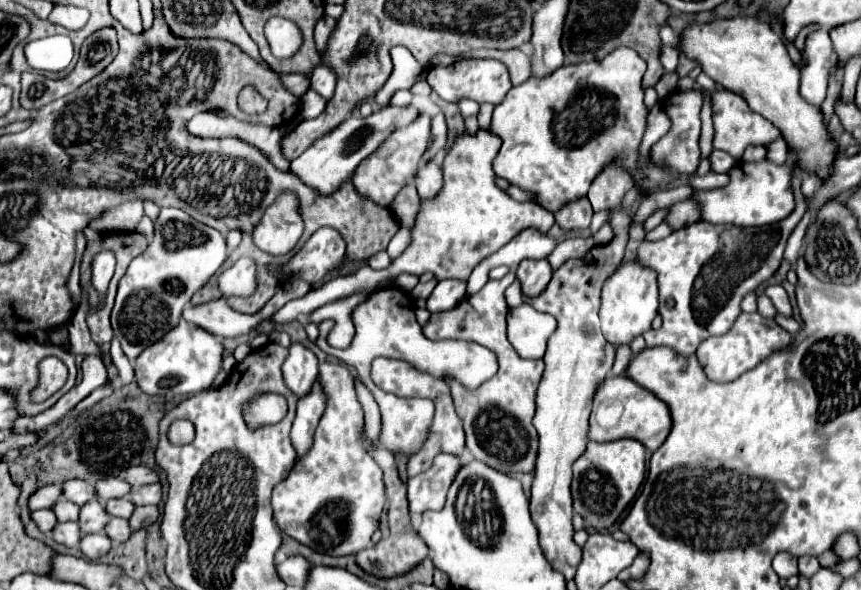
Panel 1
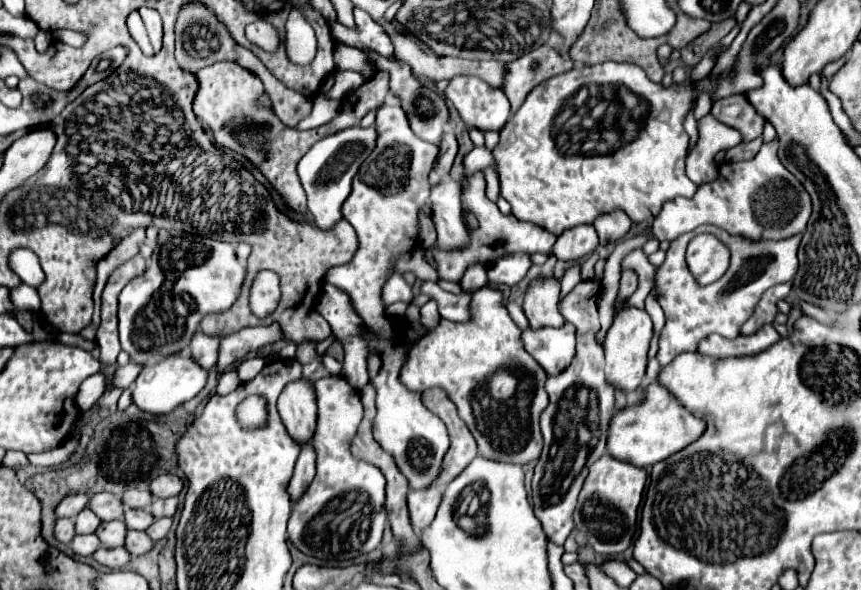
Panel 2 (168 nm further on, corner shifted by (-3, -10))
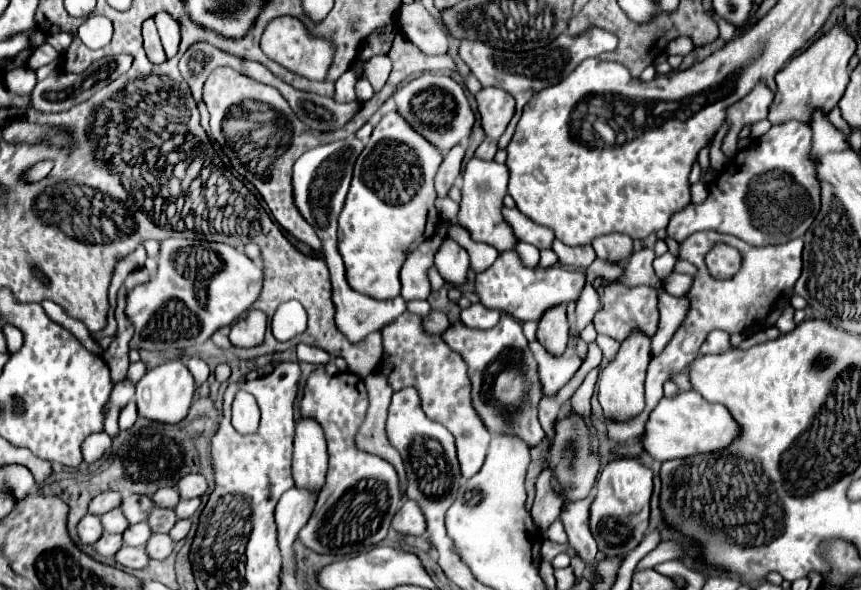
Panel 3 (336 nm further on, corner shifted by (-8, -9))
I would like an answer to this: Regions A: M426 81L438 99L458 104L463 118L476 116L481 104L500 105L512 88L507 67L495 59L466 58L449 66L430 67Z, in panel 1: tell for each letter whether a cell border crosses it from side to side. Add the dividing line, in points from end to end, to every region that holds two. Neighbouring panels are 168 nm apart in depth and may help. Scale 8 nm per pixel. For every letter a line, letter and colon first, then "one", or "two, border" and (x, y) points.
A: two, border (457, 103), (462, 99), (471, 99), (479, 106)

